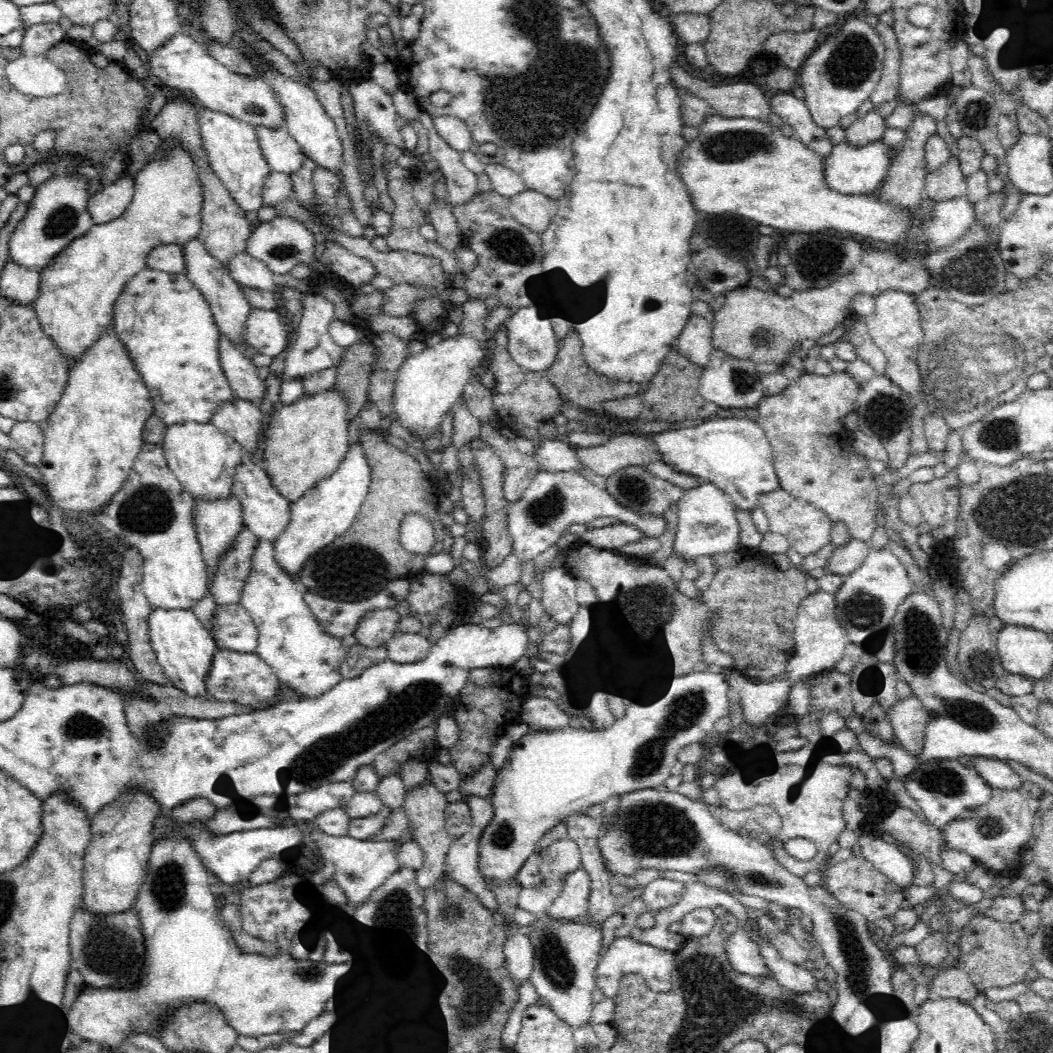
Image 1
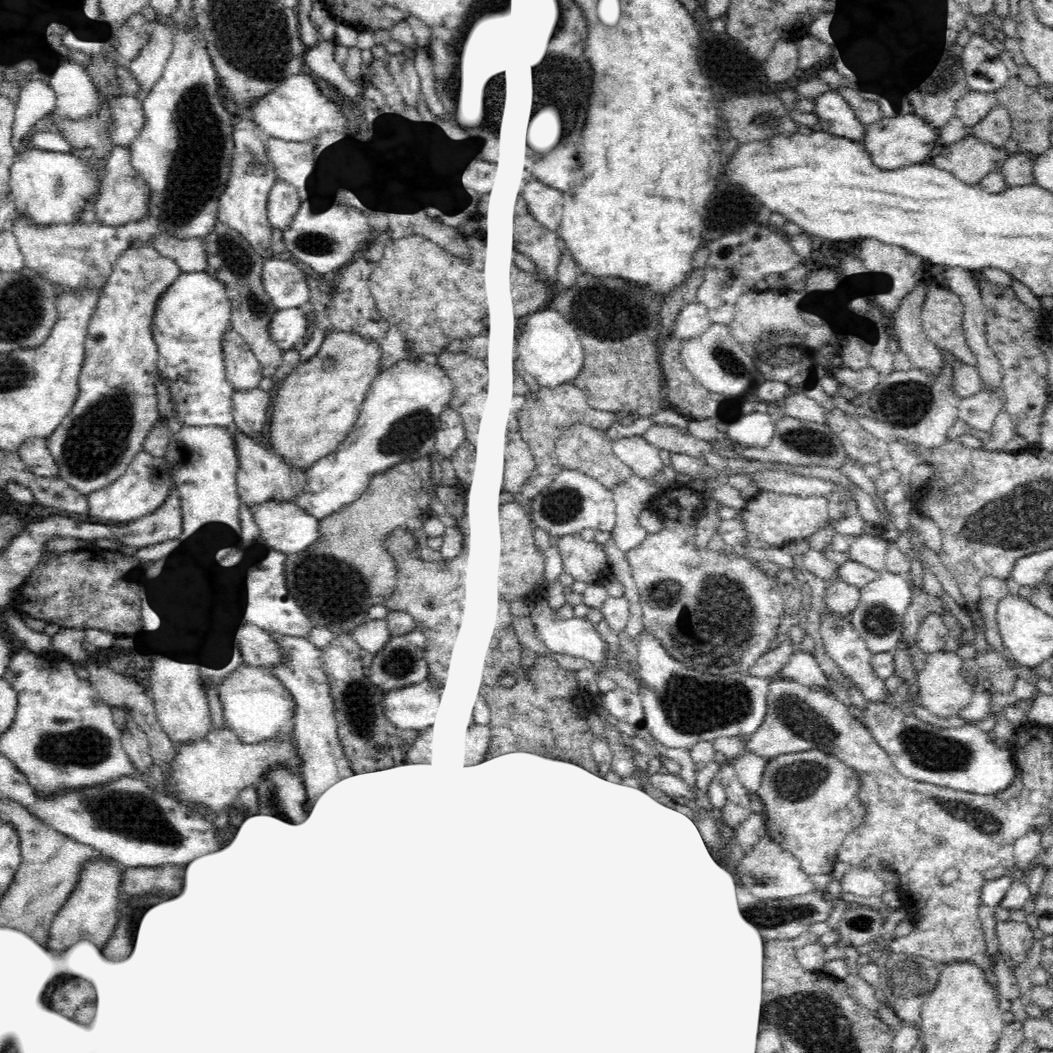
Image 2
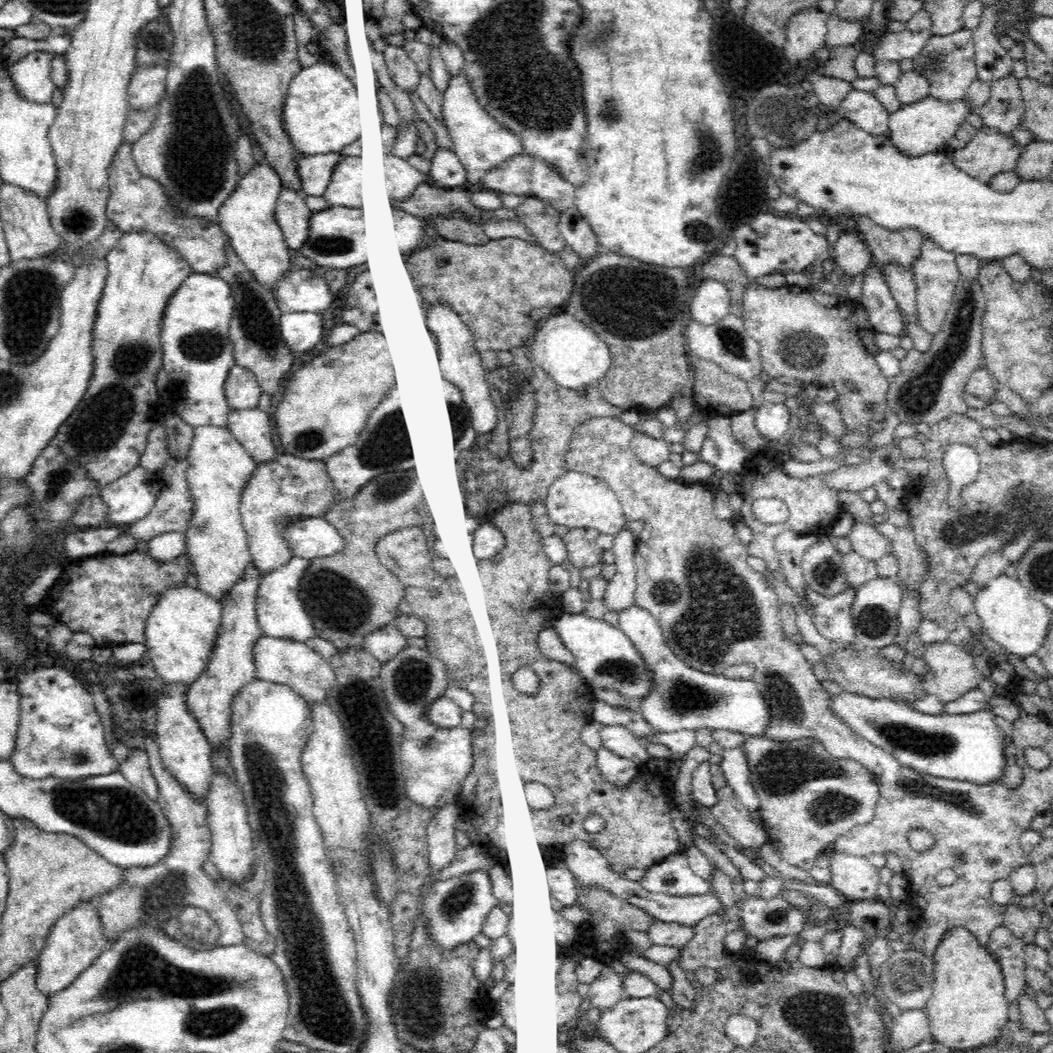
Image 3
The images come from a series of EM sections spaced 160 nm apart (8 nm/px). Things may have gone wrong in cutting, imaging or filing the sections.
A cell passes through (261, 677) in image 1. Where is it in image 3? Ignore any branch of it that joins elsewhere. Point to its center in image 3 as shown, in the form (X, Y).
(314, 948)

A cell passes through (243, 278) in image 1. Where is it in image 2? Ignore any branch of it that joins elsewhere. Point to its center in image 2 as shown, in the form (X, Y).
(285, 284)

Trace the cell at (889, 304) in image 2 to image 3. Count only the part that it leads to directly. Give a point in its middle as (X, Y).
(903, 251)

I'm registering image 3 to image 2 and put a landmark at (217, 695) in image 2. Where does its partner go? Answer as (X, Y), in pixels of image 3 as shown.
(215, 701)

